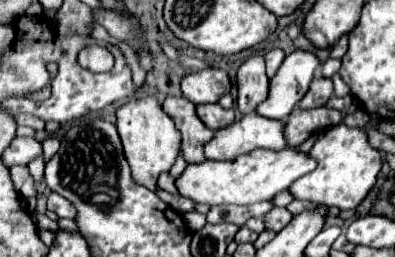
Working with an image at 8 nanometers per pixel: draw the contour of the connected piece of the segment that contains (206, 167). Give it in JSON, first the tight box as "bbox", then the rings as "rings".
{"bbox":[175,149,317,205],"rings":[[[257,149],[247,155],[241,155],[233,161],[209,161],[205,159],[201,165],[187,165],[181,179],[175,181],[181,197],[189,197],[195,203],[207,203],[207,205],[247,205],[257,203],[265,199],[273,199],[277,193],[291,187],[293,181],[299,177],[311,173],[317,167],[317,161],[309,157],[309,153],[303,153],[299,149],[281,149],[281,151],[269,151],[269,149]]]}

